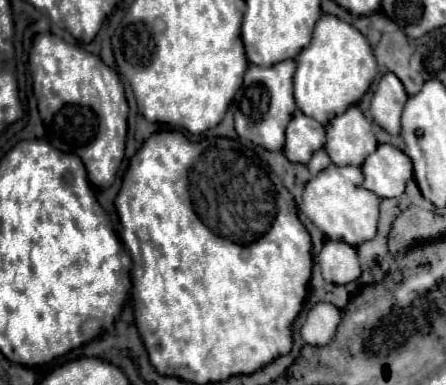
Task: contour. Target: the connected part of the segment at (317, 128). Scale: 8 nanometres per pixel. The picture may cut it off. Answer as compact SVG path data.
M296 111L286 127L286 145L284 155L292 163L308 163L310 157L324 147L324 127L306 117L302 111Z

